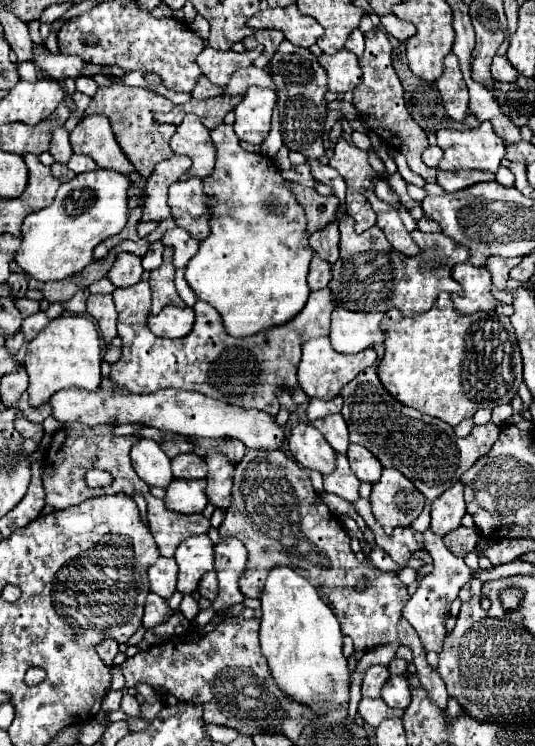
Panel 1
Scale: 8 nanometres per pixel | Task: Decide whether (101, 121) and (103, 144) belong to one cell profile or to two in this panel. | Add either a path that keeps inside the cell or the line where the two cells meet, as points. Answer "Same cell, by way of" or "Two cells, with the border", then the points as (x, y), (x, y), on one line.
Same cell, by way of (105, 133)

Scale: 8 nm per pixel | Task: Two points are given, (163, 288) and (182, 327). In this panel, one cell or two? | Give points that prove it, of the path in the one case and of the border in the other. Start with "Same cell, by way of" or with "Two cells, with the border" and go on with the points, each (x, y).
Two cells, with the border (151, 315), (159, 315), (161, 313), (161, 310), (163, 310), (165, 306), (175, 305), (185, 307), (186, 305)

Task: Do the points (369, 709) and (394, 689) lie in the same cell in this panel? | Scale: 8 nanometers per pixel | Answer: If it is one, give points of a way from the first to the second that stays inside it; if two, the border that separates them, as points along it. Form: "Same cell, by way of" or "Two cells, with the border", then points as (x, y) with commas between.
Two cells, with the border (381, 697), (387, 703), (387, 706), (404, 709)

